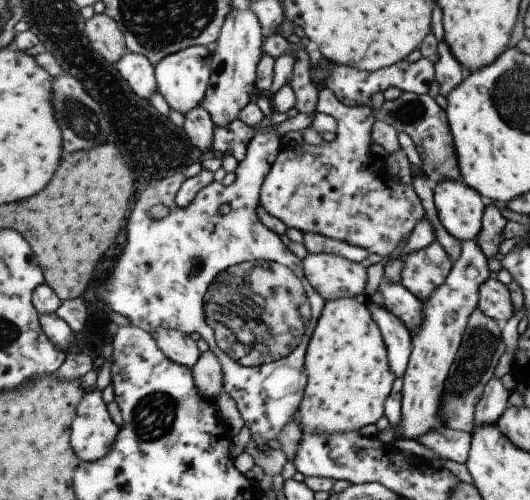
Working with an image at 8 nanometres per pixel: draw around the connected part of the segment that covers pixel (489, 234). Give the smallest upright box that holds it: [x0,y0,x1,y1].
[475,202,509,260]

